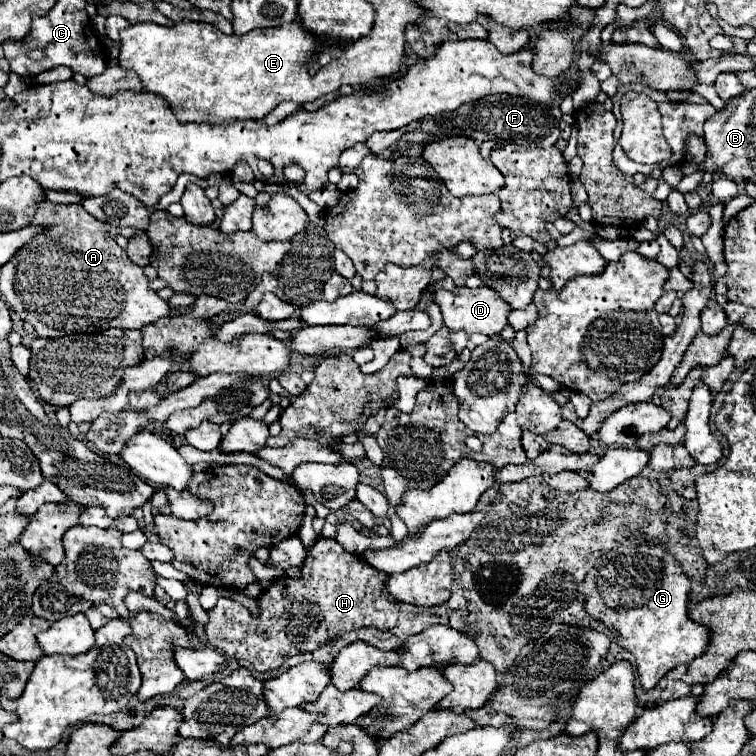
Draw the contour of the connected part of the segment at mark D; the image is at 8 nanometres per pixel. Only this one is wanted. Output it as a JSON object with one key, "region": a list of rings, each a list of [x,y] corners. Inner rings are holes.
{"region":[[[481,286],[481,288],[459,288],[455,292],[449,292],[449,290],[435,290],[433,294],[433,300],[435,304],[441,308],[441,314],[443,314],[443,322],[445,326],[451,330],[451,332],[467,332],[469,336],[479,332],[479,334],[487,334],[487,336],[493,336],[493,334],[499,334],[505,324],[507,324],[507,314],[509,314],[509,306],[499,298],[499,294],[487,286]]]}

